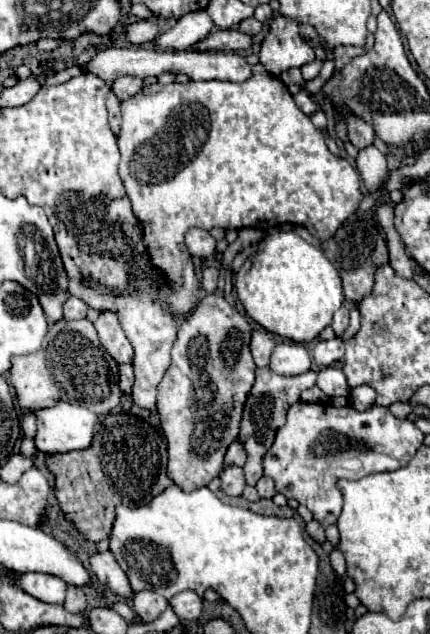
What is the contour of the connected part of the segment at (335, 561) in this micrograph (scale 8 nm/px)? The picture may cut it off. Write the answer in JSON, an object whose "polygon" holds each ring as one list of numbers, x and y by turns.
{"polygon":[[335,548,330,554,330,564,339,577,344,577,346,574,346,562,343,554]]}

